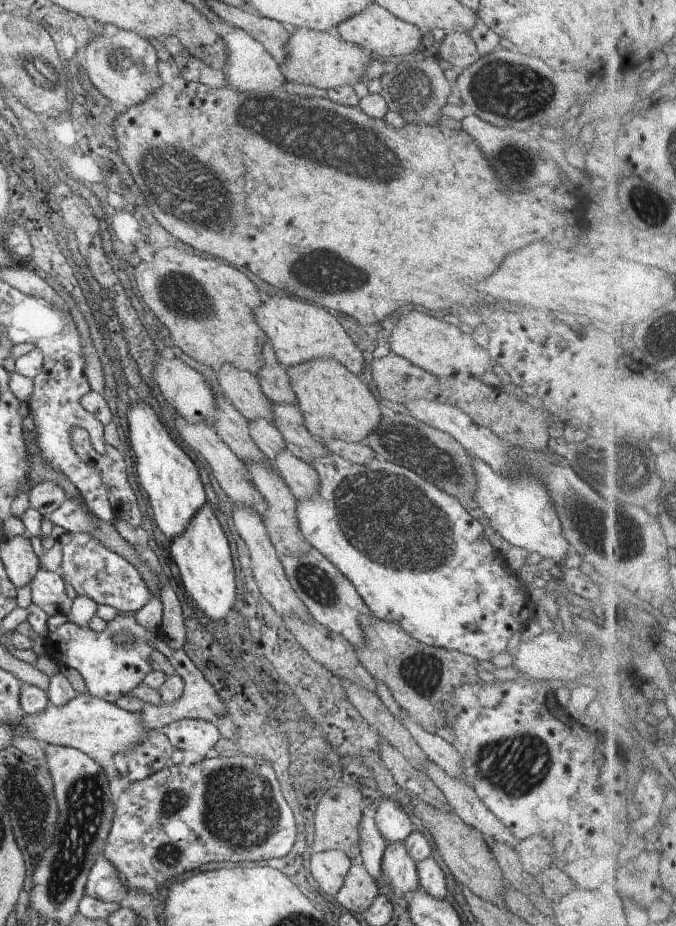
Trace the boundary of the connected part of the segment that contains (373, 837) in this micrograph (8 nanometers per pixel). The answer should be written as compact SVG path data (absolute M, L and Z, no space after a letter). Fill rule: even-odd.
M363 815L358 830L360 831L358 848L360 848L362 864L377 879L382 876L382 856L384 856L388 842L380 834L375 818Z

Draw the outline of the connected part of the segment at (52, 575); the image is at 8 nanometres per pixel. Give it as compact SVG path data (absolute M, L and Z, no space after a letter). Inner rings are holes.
M42 570L32 579L32 600L49 616L66 614L73 600L66 595L66 586L59 572Z

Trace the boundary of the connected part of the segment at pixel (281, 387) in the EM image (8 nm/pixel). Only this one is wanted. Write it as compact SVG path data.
M270 342L262 347L263 364L259 383L267 398L273 403L296 405L298 400L290 384L290 378L283 366L280 366Z

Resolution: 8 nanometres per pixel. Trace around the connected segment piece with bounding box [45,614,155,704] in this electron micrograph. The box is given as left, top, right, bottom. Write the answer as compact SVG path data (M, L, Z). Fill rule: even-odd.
M118 614L114 620L106 623L106 629L102 632L96 632L88 626L82 628L67 620L56 632L49 633L45 640L46 654L56 663L78 670L92 696L114 704L118 698L140 685L152 670L149 660L155 649L147 643L148 637L148 630L138 624L135 614ZM116 632L132 634L134 644L124 646L114 642L113 634Z

